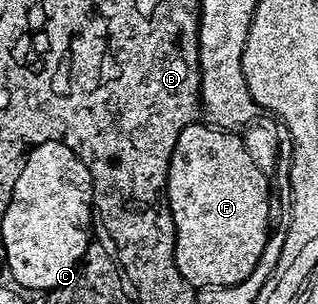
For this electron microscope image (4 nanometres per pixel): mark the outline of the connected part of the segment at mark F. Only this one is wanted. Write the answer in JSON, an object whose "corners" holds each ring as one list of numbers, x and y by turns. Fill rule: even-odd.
{"corners":[[200,121,188,123,185,128,179,130,176,147,170,153,169,175,165,178,166,202,170,206,170,214,173,217,175,242,174,258,176,259,178,273,184,275,184,279,194,288,214,288,216,286,232,286,246,279,255,270,256,263,263,254,263,249,270,240,268,223,270,221,270,201,272,205,272,187,269,176,265,175,253,162,247,153,241,136,232,131,217,129]]}

